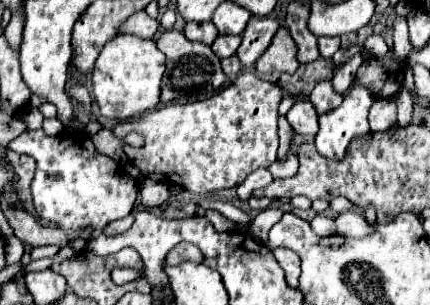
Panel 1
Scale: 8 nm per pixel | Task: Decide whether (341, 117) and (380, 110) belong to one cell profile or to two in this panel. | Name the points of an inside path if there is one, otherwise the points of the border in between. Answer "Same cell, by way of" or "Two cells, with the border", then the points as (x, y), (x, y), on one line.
Two cells, with the border (371, 132), (371, 126), (369, 123), (369, 111), (371, 109), (371, 105), (373, 104), (374, 98)

